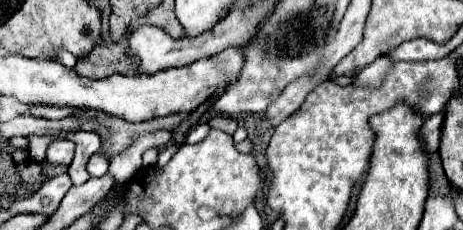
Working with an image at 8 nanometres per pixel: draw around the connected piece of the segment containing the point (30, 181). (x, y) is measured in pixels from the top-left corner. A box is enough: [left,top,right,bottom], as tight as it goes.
[17,162,45,192]

